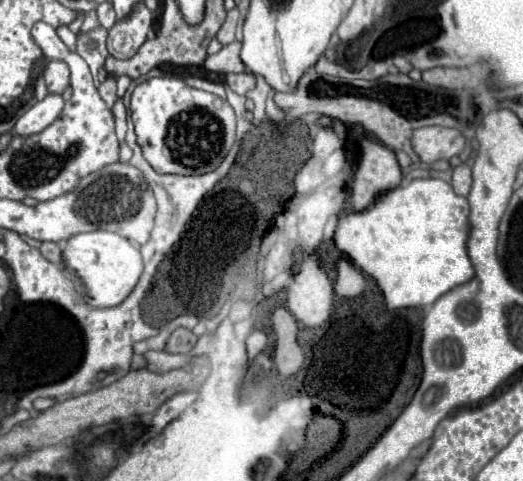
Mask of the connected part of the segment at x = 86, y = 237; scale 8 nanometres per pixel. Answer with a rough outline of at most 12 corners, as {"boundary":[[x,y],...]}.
{"boundary":[[107,230],[69,238],[63,260],[95,308],[121,304],[139,248]]}

